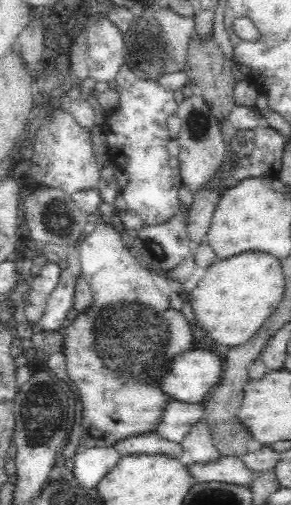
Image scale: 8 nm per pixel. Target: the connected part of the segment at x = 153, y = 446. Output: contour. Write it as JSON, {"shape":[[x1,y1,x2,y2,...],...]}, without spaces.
{"shape":[[153,431,140,435,133,435,131,438,124,439,123,442,116,443,116,448,126,455,163,455,170,459,180,461,184,456,181,443,174,443,158,437]]}

